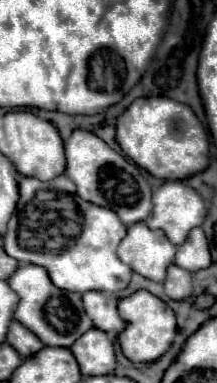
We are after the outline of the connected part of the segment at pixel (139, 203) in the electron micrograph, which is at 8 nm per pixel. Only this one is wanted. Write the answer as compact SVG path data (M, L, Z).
M75 129L73 135L65 141L65 157L65 175L77 185L77 195L81 195L85 201L109 207L119 215L125 225L143 221L151 213L151 187L145 181L141 169L117 151L113 151L97 135L83 129Z

